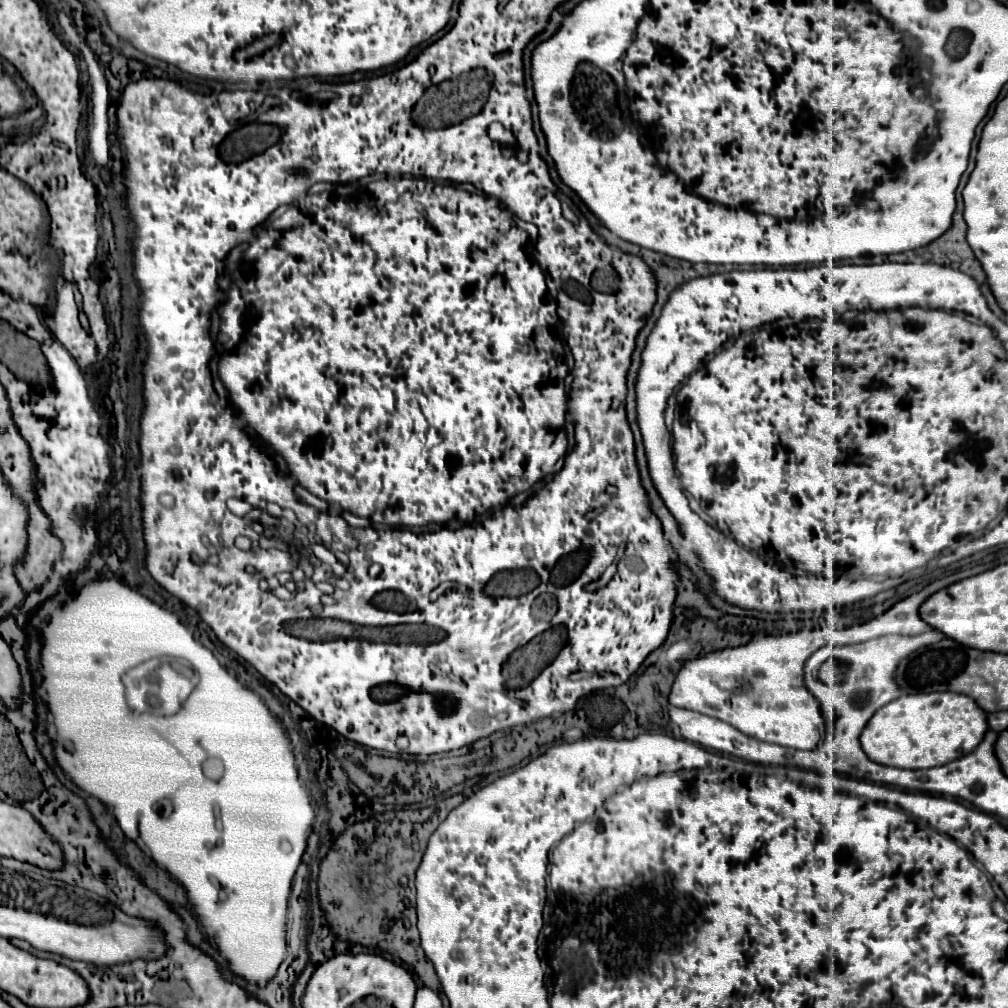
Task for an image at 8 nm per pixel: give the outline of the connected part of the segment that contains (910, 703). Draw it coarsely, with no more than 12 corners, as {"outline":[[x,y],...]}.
{"outline":[[906,694],[860,736],[872,762],[934,768],[972,752],[986,712]]}

